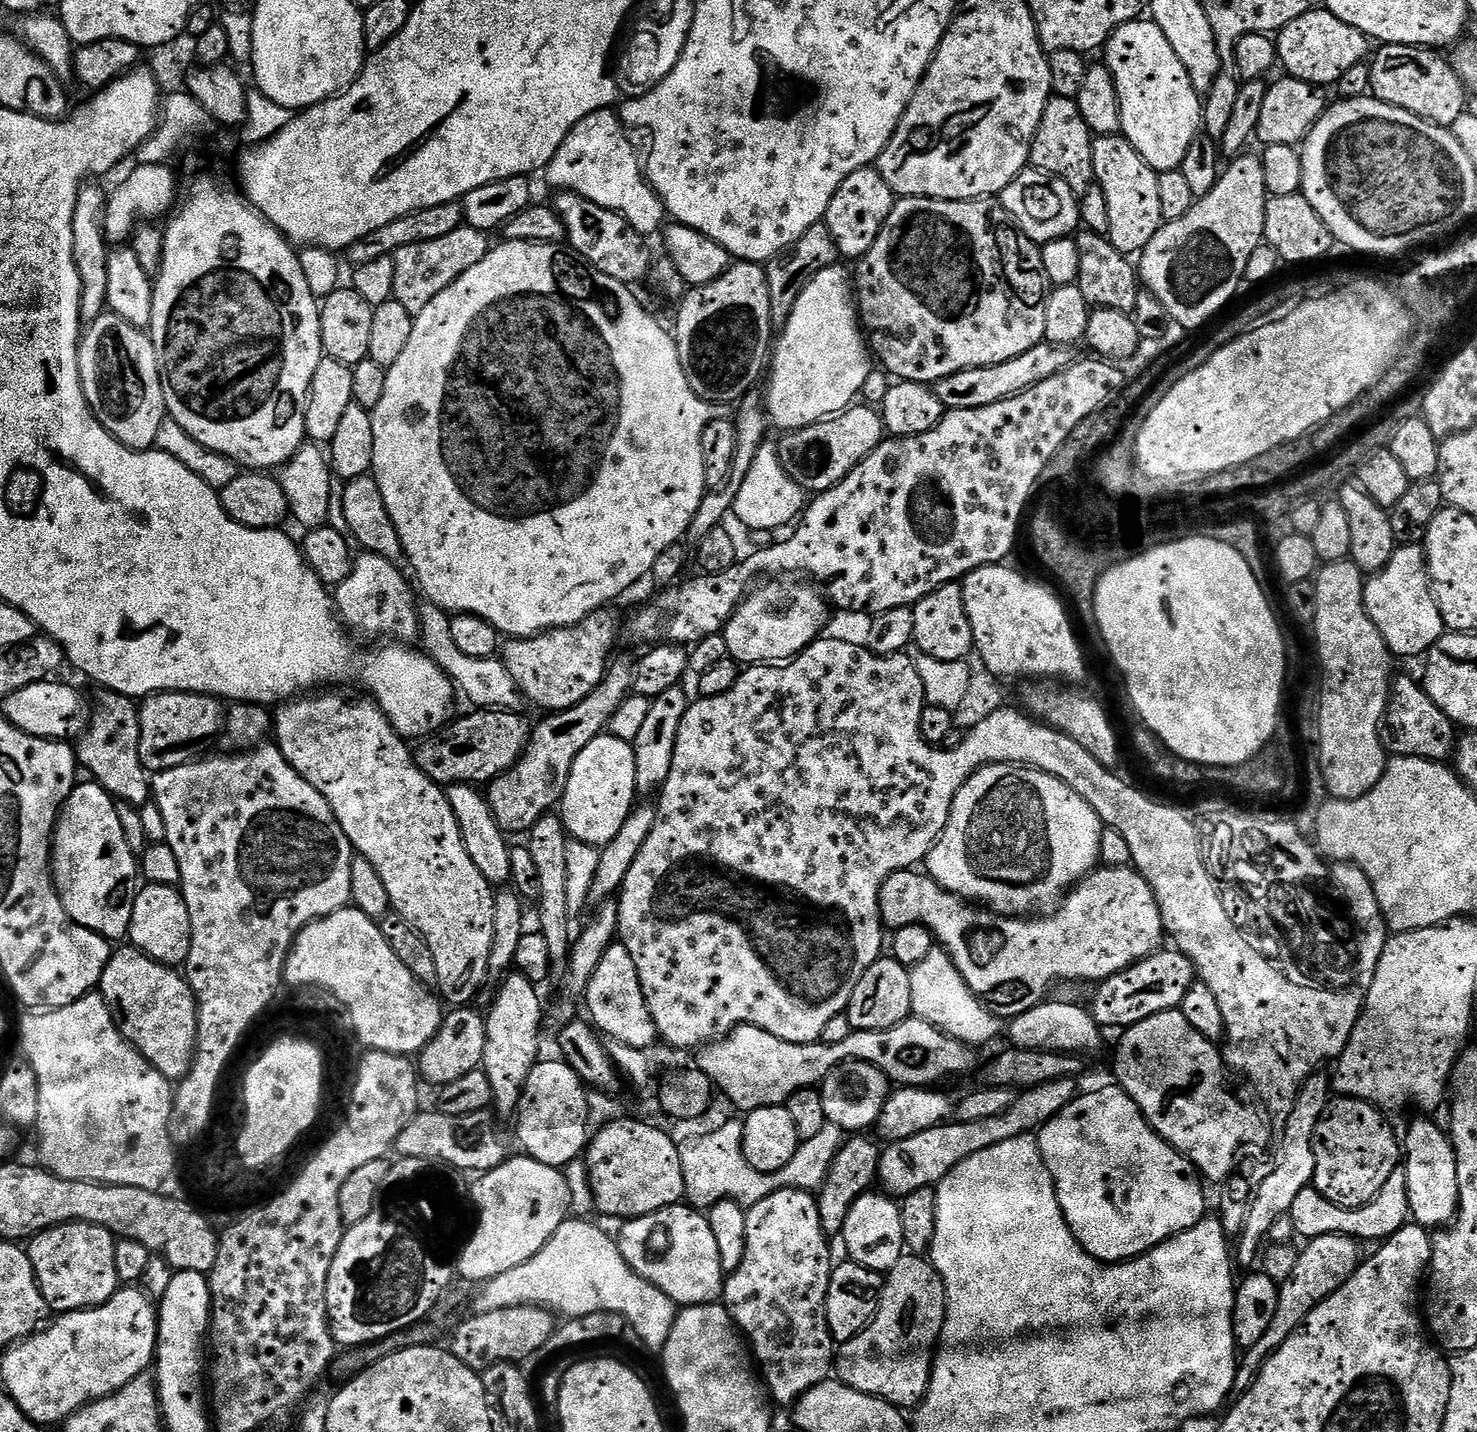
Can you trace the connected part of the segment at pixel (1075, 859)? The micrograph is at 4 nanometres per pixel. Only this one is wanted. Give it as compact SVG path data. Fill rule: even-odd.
M989 764L975 772L962 790L958 790L946 830L936 839L928 855L926 872L955 896L987 906L1001 916L1024 918L1051 909L1097 867L1101 831L1096 811L1058 778L1037 768Z

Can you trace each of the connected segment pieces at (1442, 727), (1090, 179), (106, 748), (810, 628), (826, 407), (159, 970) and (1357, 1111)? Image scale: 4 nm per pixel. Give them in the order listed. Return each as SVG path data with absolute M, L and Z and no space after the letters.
M1397 675L1390 685L1388 711L1382 721L1382 739L1392 756L1448 762L1458 747L1458 728L1430 698L1423 683L1412 676Z
M1053 94L1046 102L1046 110L1042 110L1042 122L1032 141L1031 167L1054 178L1062 178L1077 198L1085 196L1094 187L1093 139L1086 118L1082 118L1082 110L1078 110L1078 102Z
M107 690L94 700L88 731L79 737L74 751L79 767L89 772L119 803L141 805L150 800L150 773L140 757L140 709L131 696Z
M761 583L755 590L749 591L740 607L736 609L735 614L728 619L728 625L724 628L722 635L728 647L729 657L744 666L791 661L799 656L805 648L811 646L823 633L820 631L823 630L824 623L828 620L828 608L830 609L829 601L811 583Z
M838 262L819 271L799 295L790 318L777 337L770 360L770 384L767 394L764 394L764 405L769 421L782 432L796 431L847 411L855 401L853 399L861 395L866 378L874 370L872 354L859 318L853 280L851 269Z
M125 946L117 952L115 949L109 955L98 991L104 997L124 1039L130 1041L166 1079L179 1082L192 1069L192 1057L196 1054L196 995L187 979L177 969L152 960L139 948Z
M1337 1095L1329 1099L1326 1110L1314 1134L1314 1178L1311 1187L1317 1188L1330 1202L1340 1208L1361 1208L1369 1204L1386 1186L1386 1178L1402 1164L1402 1144L1398 1132L1388 1125L1389 1117L1374 1104L1355 1100L1352 1096Z

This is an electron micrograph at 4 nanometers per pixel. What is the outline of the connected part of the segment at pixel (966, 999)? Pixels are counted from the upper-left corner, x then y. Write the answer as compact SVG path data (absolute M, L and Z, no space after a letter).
M934 950L910 971L912 974L910 978L912 1011L919 1019L930 1022L935 1028L942 1029L946 1035L973 1046L988 1044L999 1032L1001 1035L1001 1017L994 1015L981 1000L977 1000L970 986L966 986L962 974L958 974L947 952Z

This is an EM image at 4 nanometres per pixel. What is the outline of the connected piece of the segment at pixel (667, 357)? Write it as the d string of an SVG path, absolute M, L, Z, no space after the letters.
M500 242L493 247L478 262L478 266L470 266L466 274L462 274L426 310L422 310L415 316L410 330L410 342L406 342L406 350L402 350L398 362L388 368L386 378L386 391L382 393L382 402L378 402L376 408L371 409L372 425L374 426L374 458L372 459L371 475L376 477L378 490L382 490L382 502L386 502L386 510L402 538L404 547L403 559L408 560L412 567L411 575L416 575L415 583L420 583L419 591L425 592L431 603L438 605L449 614L469 612L480 616L486 622L490 622L501 634L508 638L522 636L537 636L539 632L546 632L549 628L565 628L571 624L577 624L587 618L592 612L601 611L611 600L616 600L627 588L632 588L644 575L651 573L656 567L658 558L670 546L681 543L687 537L688 527L698 514L698 506L702 502L706 491L704 486L704 471L702 470L702 434L704 428L714 419L713 409L707 400L703 400L690 386L686 374L682 370L680 355L676 349L676 338L671 331L668 332L640 305L640 300L635 296L633 289L627 284L610 278L610 274L602 274L602 270L593 268L587 260L581 260L567 247L559 244L531 244L530 242Z

